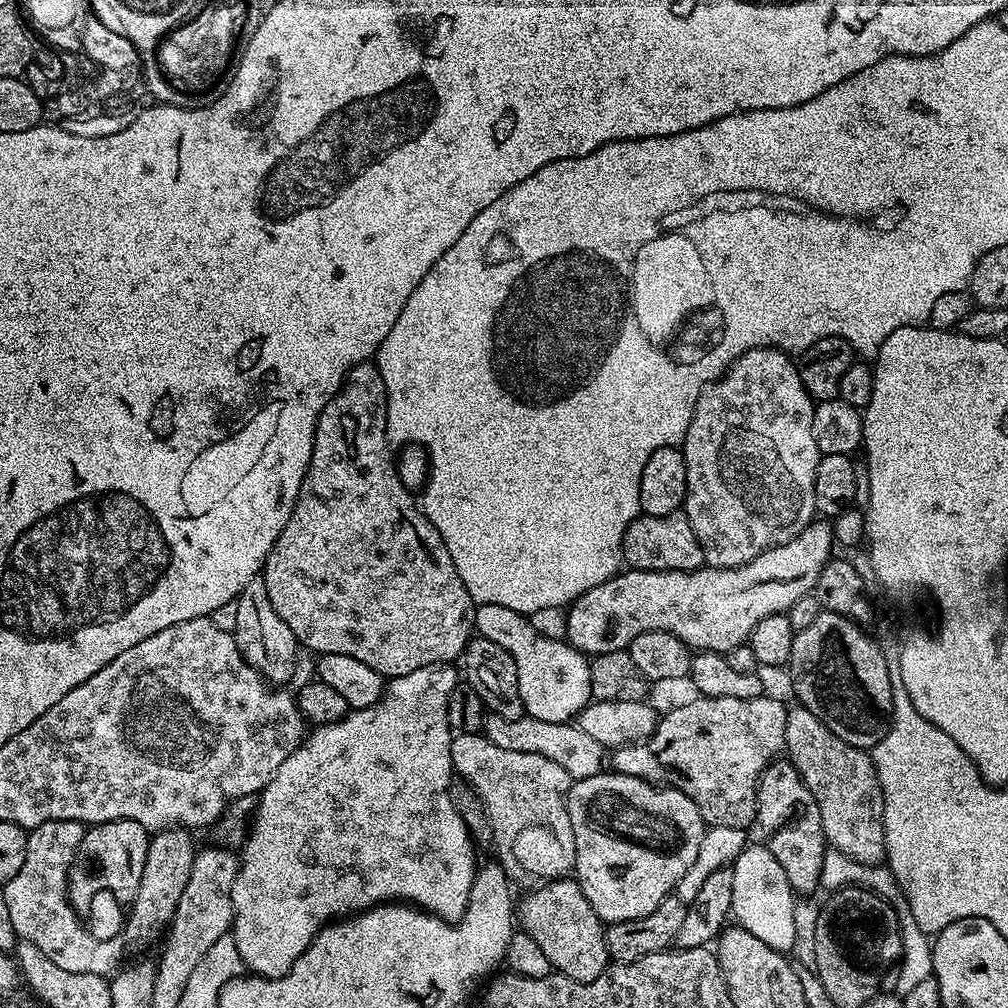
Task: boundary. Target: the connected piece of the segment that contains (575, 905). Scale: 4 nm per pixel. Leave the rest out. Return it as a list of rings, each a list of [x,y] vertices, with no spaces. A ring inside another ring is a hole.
[[[561,878],[541,883],[524,901],[518,904],[518,924],[534,942],[538,942],[546,958],[550,958],[553,969],[561,976],[569,976],[578,982],[594,982],[598,974],[602,974],[609,967],[610,957],[608,954],[608,937],[606,925],[598,918],[594,906],[582,894],[580,883],[575,878]]]

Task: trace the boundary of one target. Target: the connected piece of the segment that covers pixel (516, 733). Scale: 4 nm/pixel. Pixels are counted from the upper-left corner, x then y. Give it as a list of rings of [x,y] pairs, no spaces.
[[[488,714],[484,717],[482,732],[490,742],[494,742],[494,746],[502,746],[502,750],[518,750],[522,754],[542,754],[542,758],[558,762],[558,766],[562,766],[562,770],[566,770],[566,774],[573,781],[597,776],[606,764],[604,745],[594,742],[590,734],[586,734],[572,722],[567,724],[542,722],[527,714],[518,717],[517,720],[511,720]]]

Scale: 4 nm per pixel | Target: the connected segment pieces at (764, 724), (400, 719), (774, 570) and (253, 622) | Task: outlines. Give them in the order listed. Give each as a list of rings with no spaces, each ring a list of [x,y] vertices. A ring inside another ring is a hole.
[[[771,694],[758,698],[710,698],[700,696],[696,702],[663,713],[656,728],[639,744],[626,744],[611,753],[610,768],[647,784],[677,788],[698,806],[705,825],[734,826],[745,830],[756,824],[756,788],[765,768],[785,751],[788,708]]]
[[[437,666],[414,670],[405,676],[393,676],[387,681],[380,700],[374,706],[353,708],[338,722],[321,724],[307,733],[299,746],[289,754],[286,762],[270,778],[263,792],[259,793],[255,813],[250,821],[250,831],[238,852],[238,867],[232,887],[232,926],[230,935],[238,946],[241,965],[253,968],[257,977],[277,980],[285,976],[298,962],[298,958],[312,945],[312,939],[329,922],[351,917],[385,902],[407,902],[423,911],[431,912],[447,924],[457,924],[466,914],[472,883],[478,871],[476,860],[477,845],[469,832],[466,822],[450,802],[447,793],[449,782],[454,775],[450,746],[453,729],[448,727],[448,699],[456,688],[458,677],[455,667]]]
[[[813,522],[790,542],[774,546],[758,558],[737,568],[696,568],[692,572],[641,572],[624,570],[594,586],[572,601],[568,612],[566,639],[577,650],[595,658],[607,652],[623,652],[638,634],[669,632],[693,650],[721,654],[745,643],[749,634],[770,614],[787,613],[798,598],[815,589],[822,570],[833,559],[834,537],[828,522]]]
[[[264,579],[250,581],[234,602],[238,606],[238,626],[234,635],[242,658],[250,667],[256,669],[269,685],[288,686],[296,672],[298,645],[290,626],[286,626],[286,622],[278,618],[278,610],[274,610],[270,602]]]

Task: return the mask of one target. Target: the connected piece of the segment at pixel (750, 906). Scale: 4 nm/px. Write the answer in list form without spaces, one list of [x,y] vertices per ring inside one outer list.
[[[763,843],[745,847],[744,851],[732,861],[732,910],[735,923],[745,928],[755,938],[760,938],[774,951],[788,954],[795,946],[794,895],[778,858],[770,854]]]

